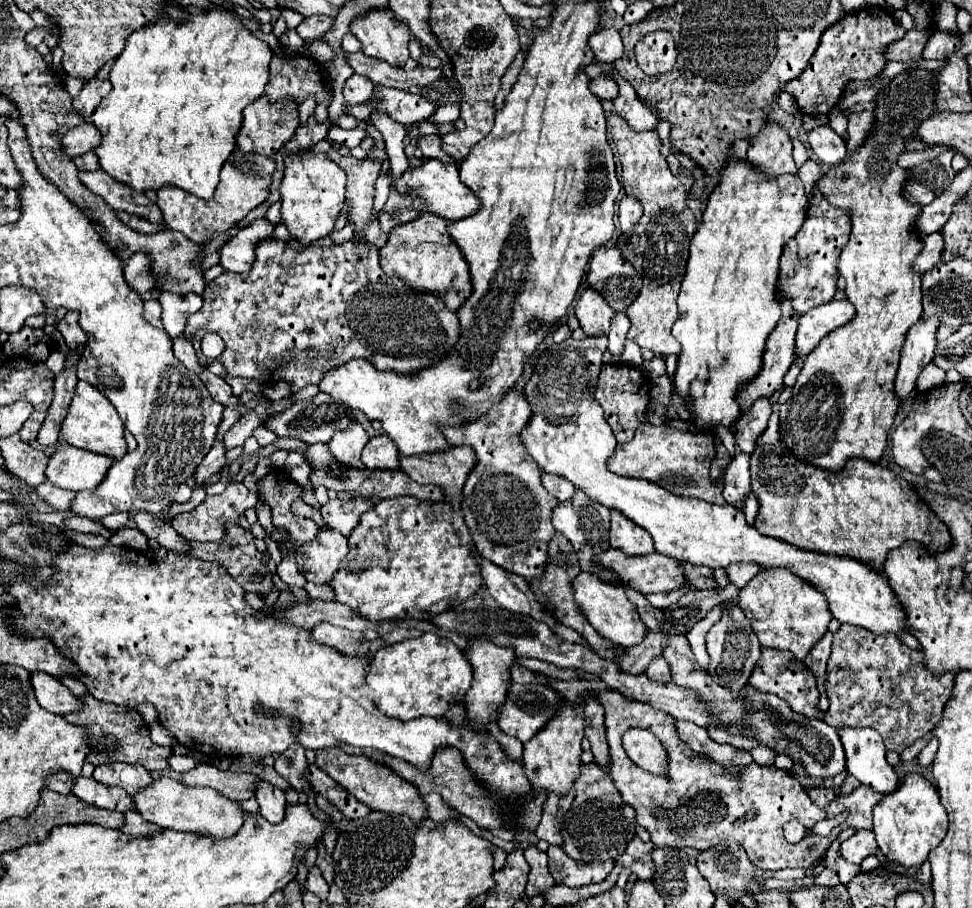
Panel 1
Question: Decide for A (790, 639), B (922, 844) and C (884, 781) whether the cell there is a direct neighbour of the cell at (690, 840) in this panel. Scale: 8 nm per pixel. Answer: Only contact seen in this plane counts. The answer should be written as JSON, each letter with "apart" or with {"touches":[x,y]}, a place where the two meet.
{"A":"apart","B":{"touches":[873,810]},"C":{"touches":[871,788]}}

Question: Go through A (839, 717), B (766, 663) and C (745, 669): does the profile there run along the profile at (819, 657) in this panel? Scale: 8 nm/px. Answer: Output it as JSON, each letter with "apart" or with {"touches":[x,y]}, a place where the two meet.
{"A":{"touches":[830,654]},"B":{"touches":[809,668]},"C":"apart"}

